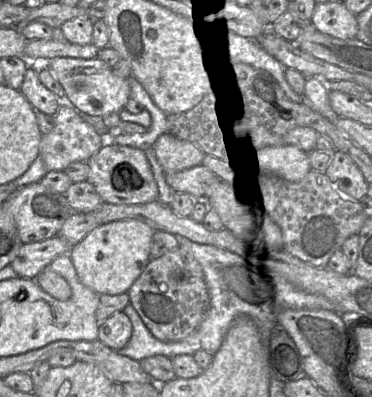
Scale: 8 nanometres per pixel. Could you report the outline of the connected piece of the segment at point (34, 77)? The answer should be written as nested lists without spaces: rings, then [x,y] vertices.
[[[29,65],[20,92],[32,105],[34,110],[54,116],[59,107],[59,98],[47,89],[39,79],[38,66]]]

